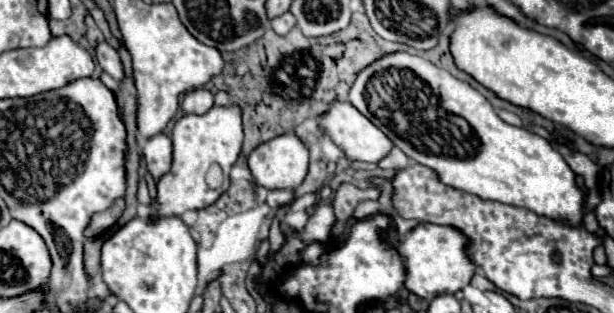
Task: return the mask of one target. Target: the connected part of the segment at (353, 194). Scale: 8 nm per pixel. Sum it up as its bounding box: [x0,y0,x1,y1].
[333,183,379,245]

